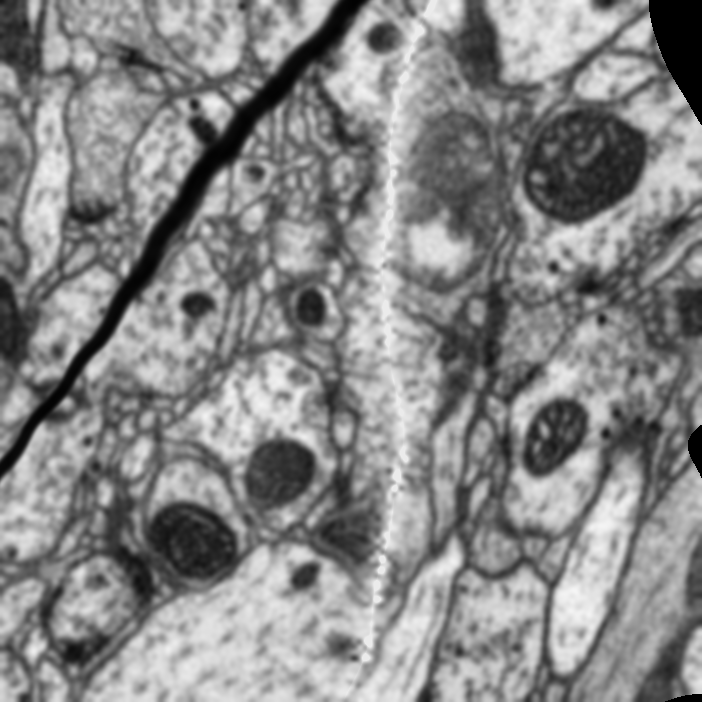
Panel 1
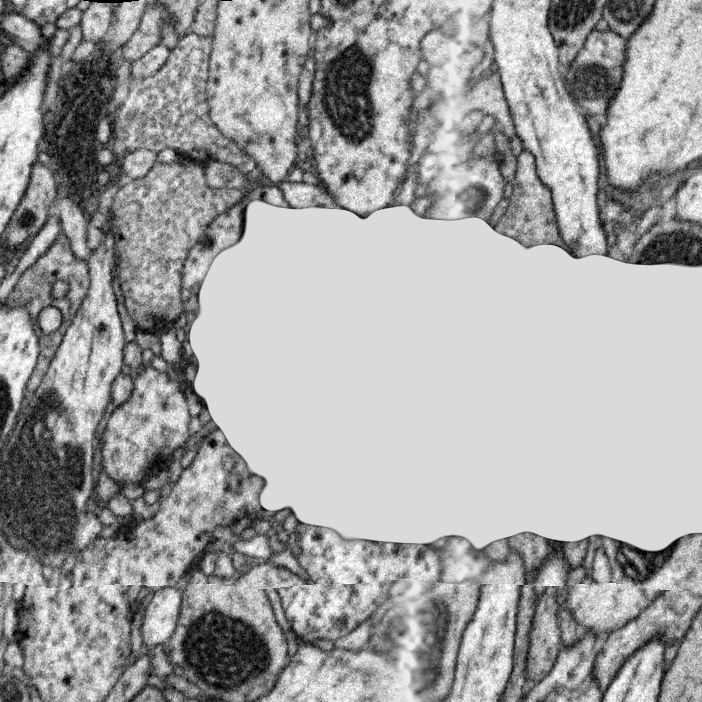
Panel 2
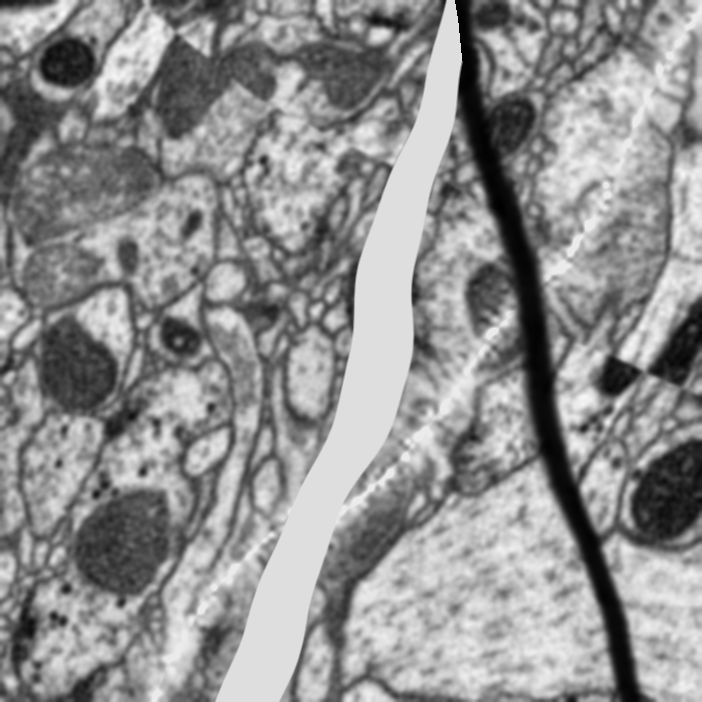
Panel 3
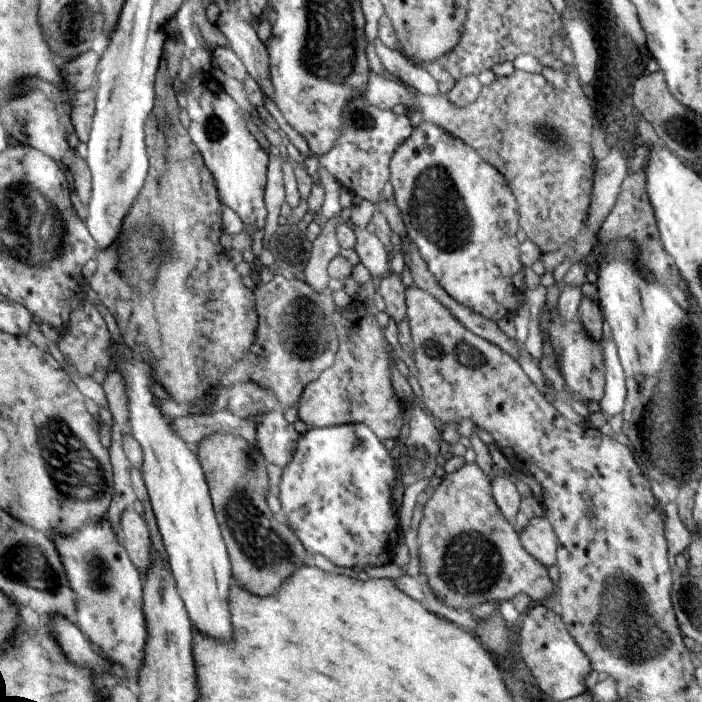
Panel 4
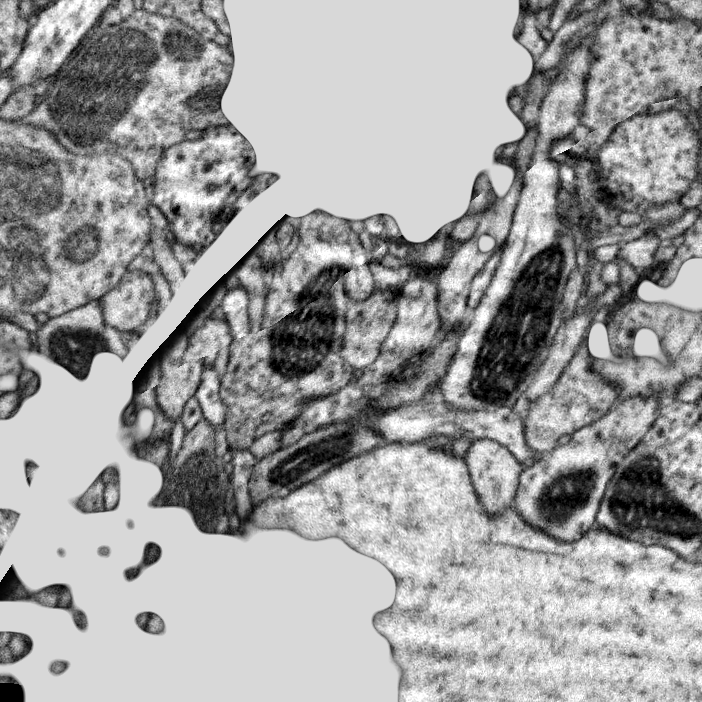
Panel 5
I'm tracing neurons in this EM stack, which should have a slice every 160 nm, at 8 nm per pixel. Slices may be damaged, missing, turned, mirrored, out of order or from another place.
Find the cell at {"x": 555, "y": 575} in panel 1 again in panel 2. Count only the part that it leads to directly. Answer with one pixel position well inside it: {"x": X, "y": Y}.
{"x": 669, "y": 617}

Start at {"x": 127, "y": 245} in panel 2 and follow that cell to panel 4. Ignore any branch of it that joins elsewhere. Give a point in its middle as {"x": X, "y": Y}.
{"x": 538, "y": 138}

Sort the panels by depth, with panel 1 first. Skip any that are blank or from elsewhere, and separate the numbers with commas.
1, 2, 4, 3, 5

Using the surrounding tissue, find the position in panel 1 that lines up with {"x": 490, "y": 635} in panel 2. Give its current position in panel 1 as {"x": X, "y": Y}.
{"x": 454, "y": 512}

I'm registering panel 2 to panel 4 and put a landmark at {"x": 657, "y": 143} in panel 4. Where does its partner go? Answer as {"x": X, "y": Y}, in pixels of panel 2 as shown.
{"x": 43, "y": 239}

